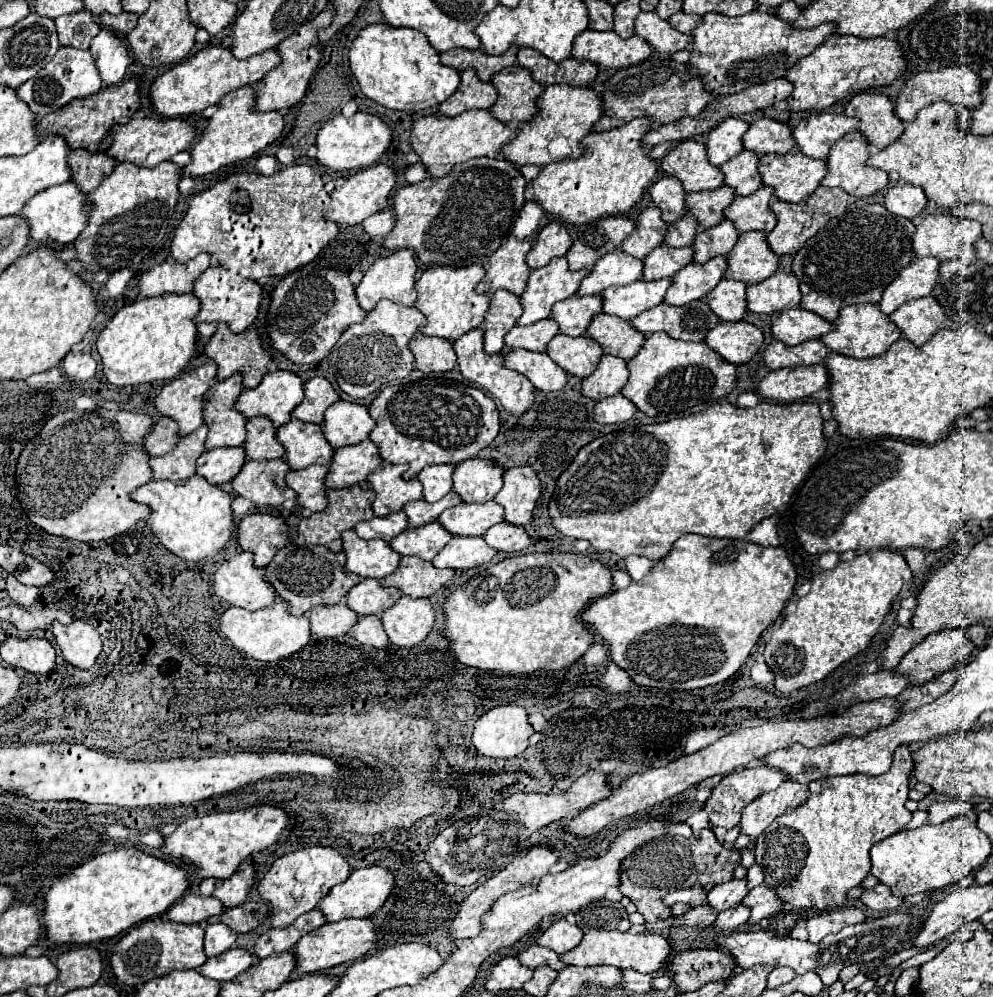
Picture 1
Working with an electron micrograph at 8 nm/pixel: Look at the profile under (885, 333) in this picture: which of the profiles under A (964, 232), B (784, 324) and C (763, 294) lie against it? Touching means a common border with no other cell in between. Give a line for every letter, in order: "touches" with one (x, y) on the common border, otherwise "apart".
A: apart
B: touches (827, 332)
C: apart

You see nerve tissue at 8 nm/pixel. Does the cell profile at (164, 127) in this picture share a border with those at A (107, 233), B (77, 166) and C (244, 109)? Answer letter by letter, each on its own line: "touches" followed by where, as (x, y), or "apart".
A: touches (143, 166)
B: touches (109, 156)
C: touches (193, 143)

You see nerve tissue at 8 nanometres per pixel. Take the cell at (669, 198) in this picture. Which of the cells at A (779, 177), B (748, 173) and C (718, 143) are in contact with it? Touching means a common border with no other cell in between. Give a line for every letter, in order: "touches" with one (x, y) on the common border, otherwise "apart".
A: apart
B: apart
C: apart

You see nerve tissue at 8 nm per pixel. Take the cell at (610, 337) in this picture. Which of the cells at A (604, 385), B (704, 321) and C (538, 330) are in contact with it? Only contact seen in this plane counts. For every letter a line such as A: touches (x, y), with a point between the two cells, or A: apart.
A: touches (615, 355)
B: touches (636, 329)
C: apart

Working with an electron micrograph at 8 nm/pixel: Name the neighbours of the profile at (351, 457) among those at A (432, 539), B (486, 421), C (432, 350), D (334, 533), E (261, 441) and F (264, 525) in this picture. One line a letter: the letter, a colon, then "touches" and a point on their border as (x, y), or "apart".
A: apart
B: touches (377, 449)
C: apart
D: touches (346, 487)
E: apart
F: apart

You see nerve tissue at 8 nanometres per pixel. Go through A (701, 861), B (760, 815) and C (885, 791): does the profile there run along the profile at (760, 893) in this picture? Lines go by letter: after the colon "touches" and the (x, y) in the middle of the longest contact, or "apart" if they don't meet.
A: apart
B: apart
C: touches (775, 890)

